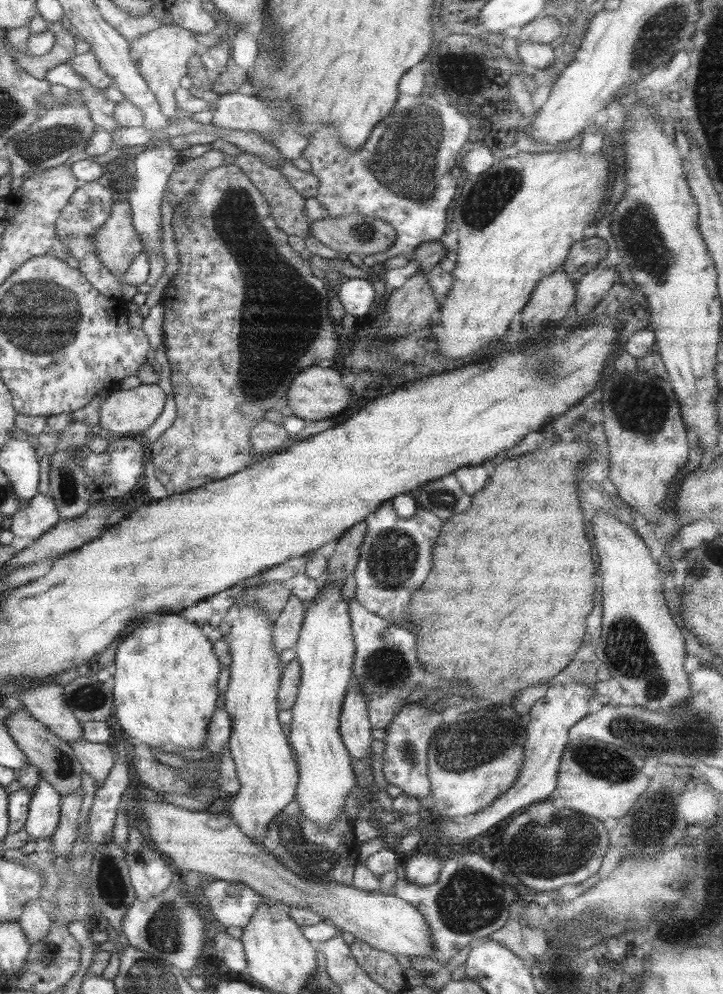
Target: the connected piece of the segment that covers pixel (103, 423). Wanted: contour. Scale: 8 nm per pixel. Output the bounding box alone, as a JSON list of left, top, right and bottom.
[100,384,167,438]

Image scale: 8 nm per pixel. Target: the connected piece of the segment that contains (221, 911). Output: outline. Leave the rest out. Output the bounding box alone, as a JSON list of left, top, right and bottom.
[200,880,263,929]

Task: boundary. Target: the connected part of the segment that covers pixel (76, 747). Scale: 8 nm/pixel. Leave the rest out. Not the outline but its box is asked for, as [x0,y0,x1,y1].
[70,738,115,788]

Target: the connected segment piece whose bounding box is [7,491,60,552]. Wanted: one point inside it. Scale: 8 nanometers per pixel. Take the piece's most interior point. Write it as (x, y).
(27, 524)

